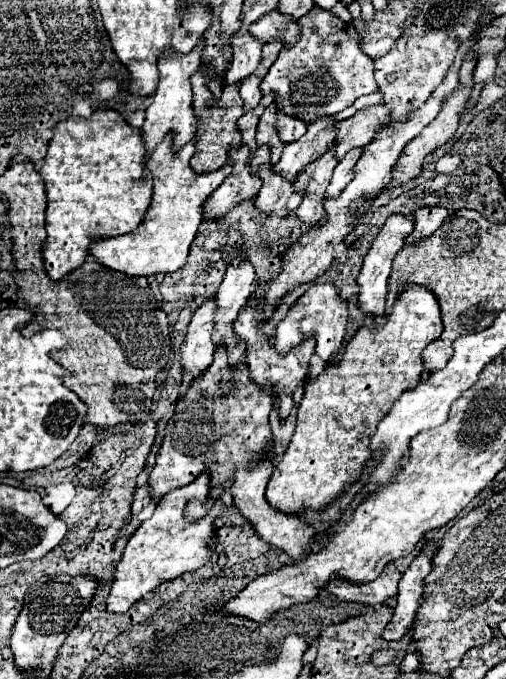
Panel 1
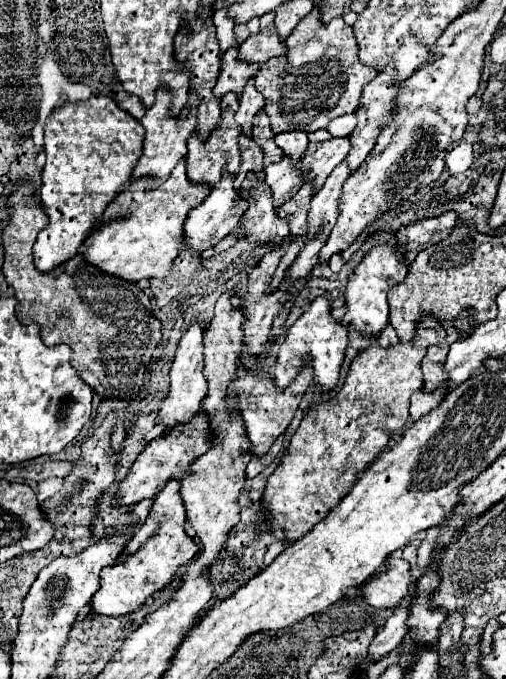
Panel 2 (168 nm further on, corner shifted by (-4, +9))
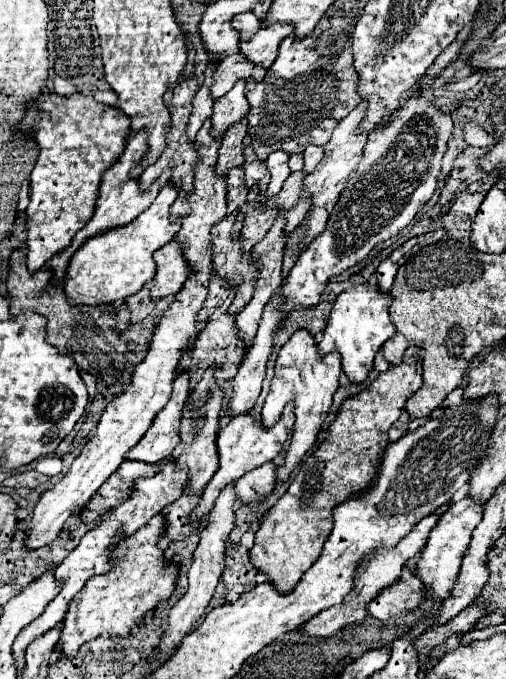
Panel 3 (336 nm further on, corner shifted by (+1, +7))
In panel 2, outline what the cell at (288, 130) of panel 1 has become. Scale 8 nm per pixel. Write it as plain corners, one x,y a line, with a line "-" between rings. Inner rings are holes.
285,131
285,133
279,133
275,135
275,143
283,149
285,155
293,157
295,161
303,157
307,145
309,145
309,139
307,139
307,133
301,133
301,131

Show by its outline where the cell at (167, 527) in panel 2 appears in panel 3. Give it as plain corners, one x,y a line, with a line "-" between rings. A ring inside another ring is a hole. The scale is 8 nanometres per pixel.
152,517
136,535
122,539
116,547
116,567
96,579
88,581
88,587
72,599
72,607
64,619
64,629
60,635
60,657
76,657
82,643
88,643
96,637
128,637
134,627
138,627
144,617
158,607
160,601
166,601
178,577
178,565
164,561
164,551
158,547
158,539
164,535
164,517

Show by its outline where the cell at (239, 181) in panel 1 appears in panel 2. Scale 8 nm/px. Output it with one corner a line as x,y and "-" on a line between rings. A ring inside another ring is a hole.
223,173
221,181
213,187
211,195
197,207
189,211
189,217
185,221
185,247
195,249
195,251
205,251
211,249
219,243
221,237
231,233
237,225
239,219
243,217
249,201
241,197
241,189
235,189
235,177
231,173

